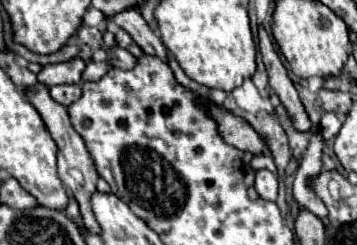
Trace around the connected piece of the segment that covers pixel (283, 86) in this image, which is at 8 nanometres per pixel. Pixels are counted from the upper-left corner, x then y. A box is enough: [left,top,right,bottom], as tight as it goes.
[259,26,311,132]

